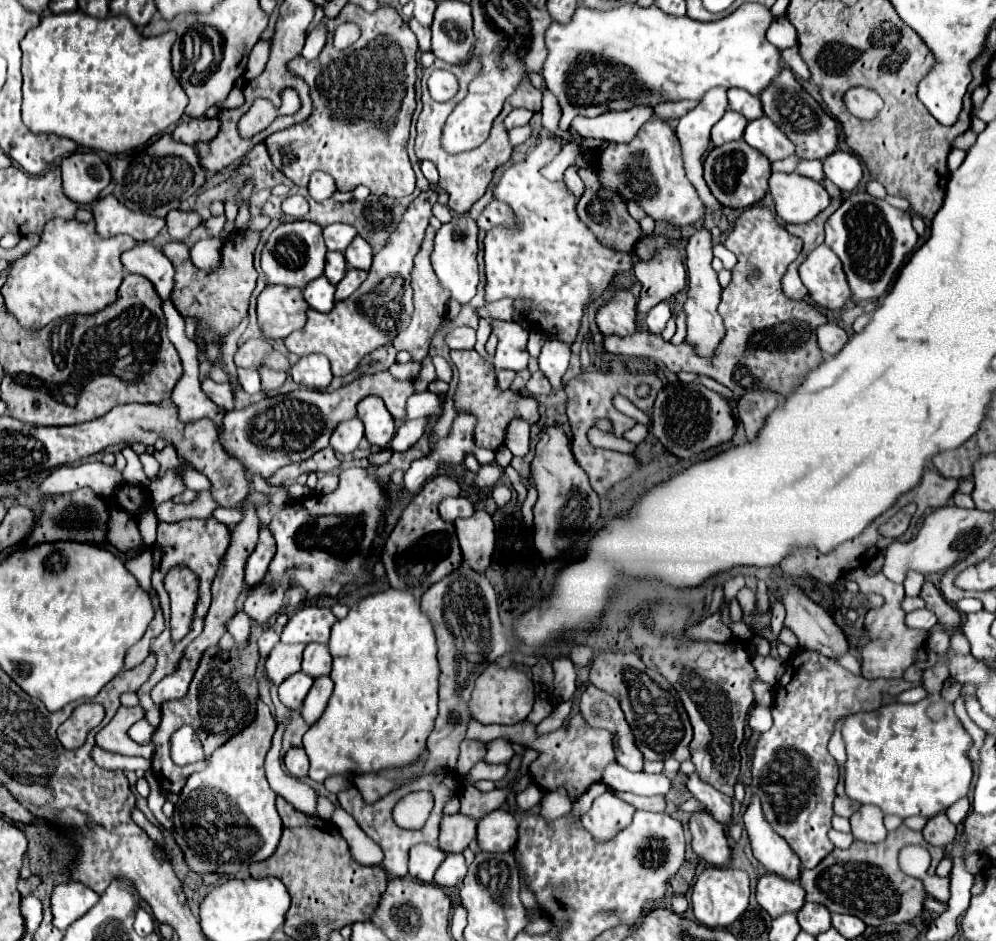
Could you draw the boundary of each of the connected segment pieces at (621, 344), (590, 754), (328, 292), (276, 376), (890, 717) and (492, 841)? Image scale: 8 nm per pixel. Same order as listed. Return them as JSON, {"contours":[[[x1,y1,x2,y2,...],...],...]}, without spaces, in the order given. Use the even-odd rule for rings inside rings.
{"contours":[[[752,206,740,214,734,230,726,236,724,246,736,254,738,264,732,270,730,284,722,290,718,314,724,320,726,334,714,356,704,358,686,342,676,346,648,330,640,330,628,338,604,336,604,348,620,356,662,362,670,372,686,370,710,376,730,388,736,396,746,394,750,388,770,388,786,396,798,386,808,370,824,360,822,350,816,344,816,328,828,322,812,304,804,300,796,302,782,294,780,280,788,264,794,262,802,250,800,238,788,234,770,208]],[[576,714,574,718,568,720,568,724,564,728,550,732,550,734,538,734,536,724,532,724,528,720,512,724,512,726,498,726,498,724,486,726,486,724,472,720,468,724,466,737,480,740,483,743,488,743,496,738,508,738,510,742,518,742,522,746,534,748,538,752,538,760,534,760,534,764,530,766,530,774,532,774,534,782,546,792,556,790,558,786,564,786,572,800,582,796,594,782,600,782,604,766,608,766,610,762,616,760,612,734,608,730,590,728,584,722,582,714]],[[320,276,304,288,304,300,310,304,310,308,318,312,330,312,336,304,334,286,328,282,326,276]],[[260,370,260,376,262,376,262,388,266,392,270,390,278,390,284,382,286,382,286,374,284,372,272,372,272,370]],[[940,690,928,692,928,696,916,704,888,704,874,712,850,714,842,724,842,738,846,744,846,794,860,804,874,804,884,814,896,814,900,818,910,816,936,816,950,808,956,800,968,794,972,782,972,762,968,750,972,746,970,734,954,714]],[[502,808,492,810,478,822,478,846,484,852,508,852,518,840,518,822]]]}

